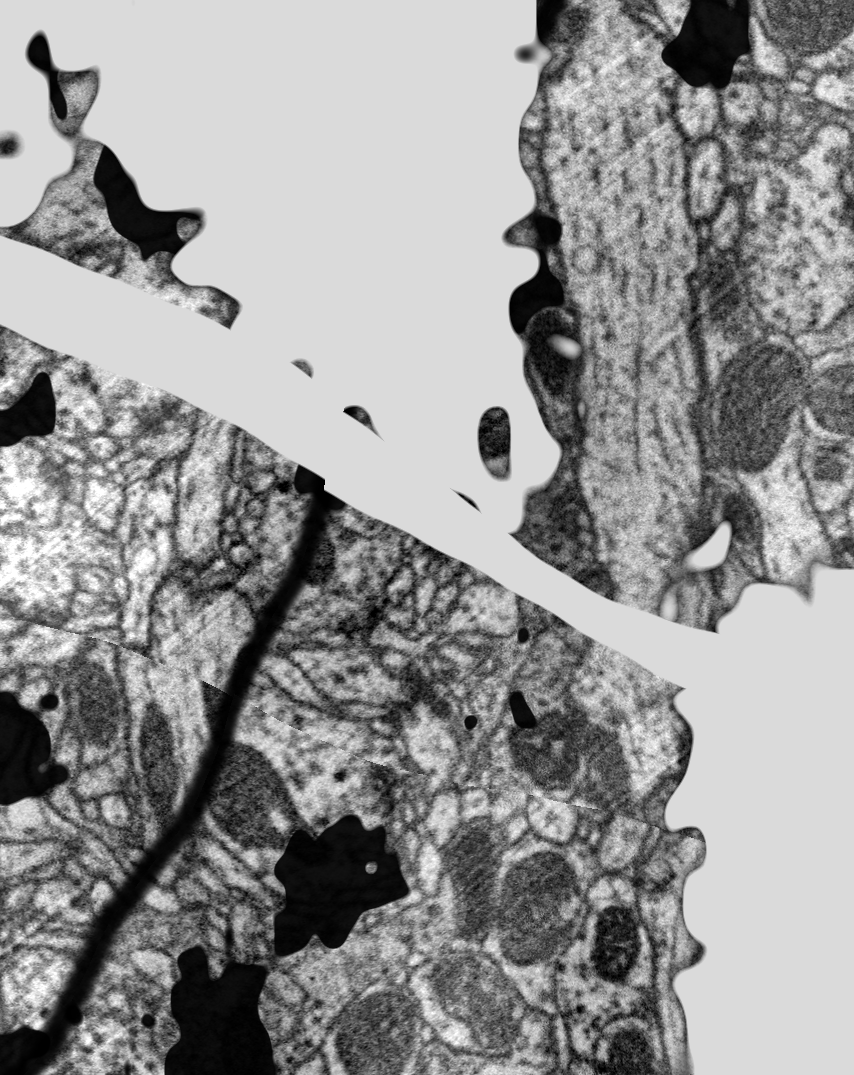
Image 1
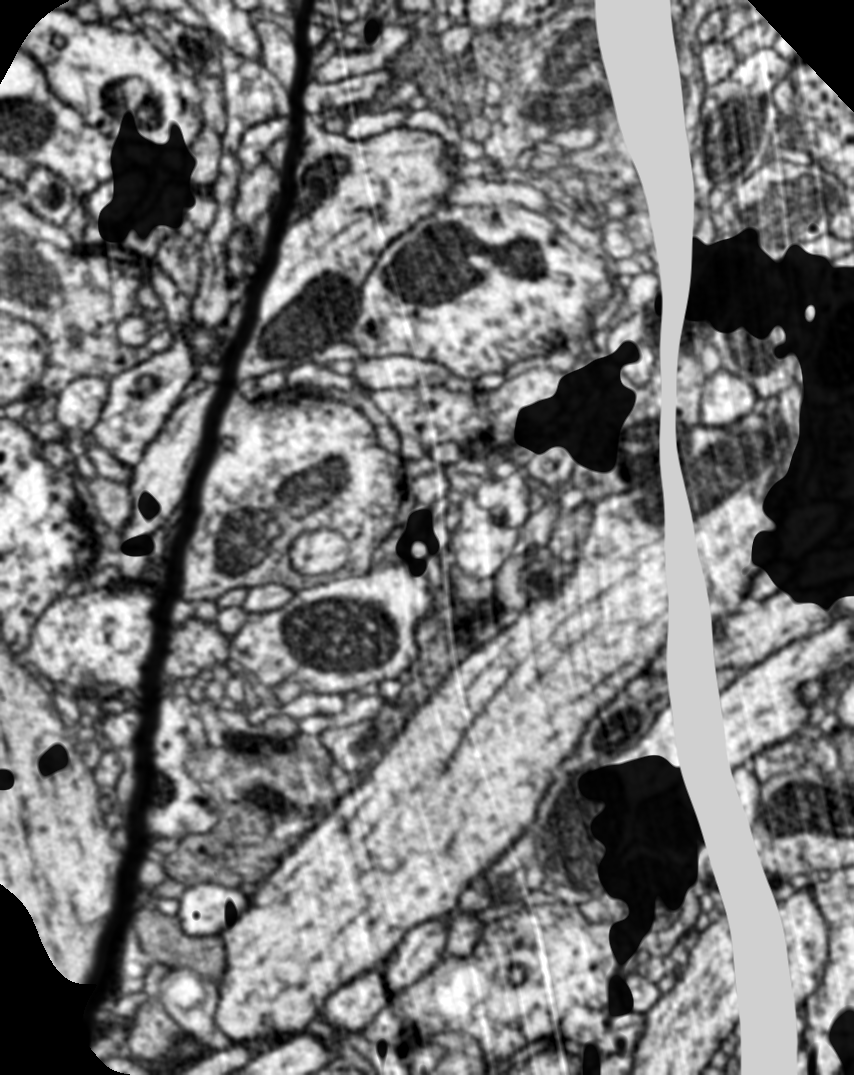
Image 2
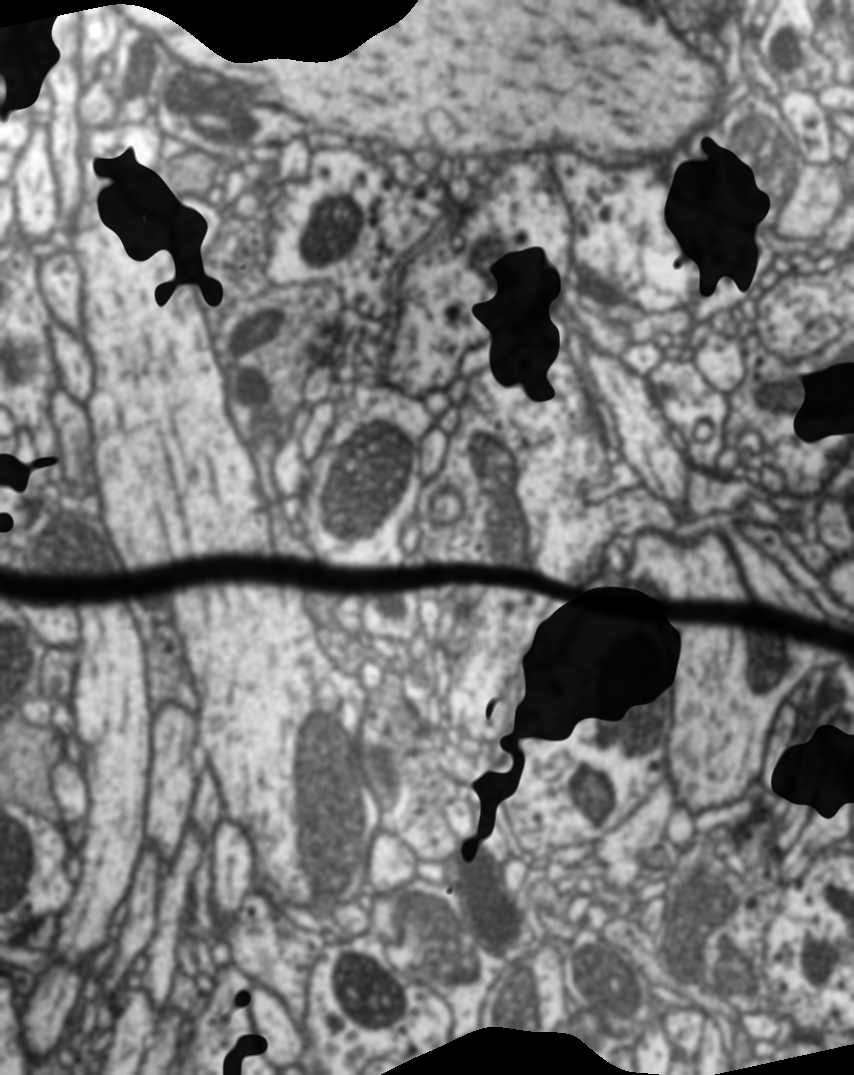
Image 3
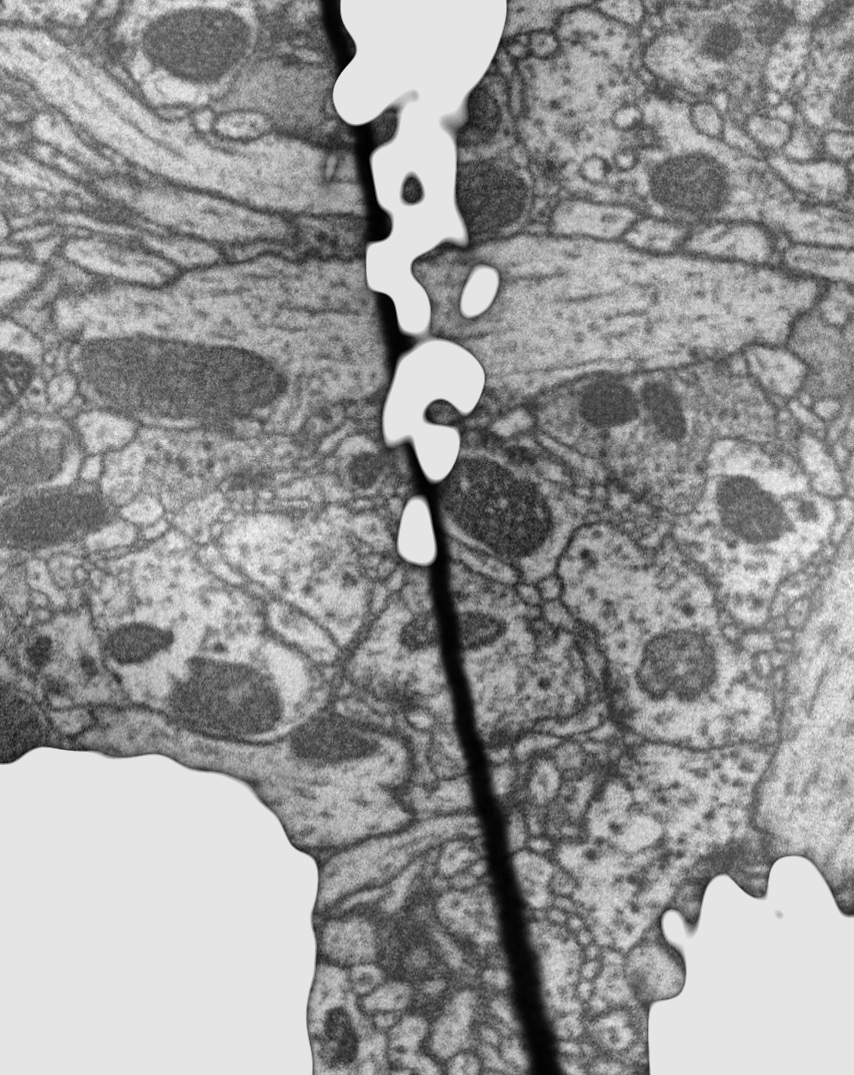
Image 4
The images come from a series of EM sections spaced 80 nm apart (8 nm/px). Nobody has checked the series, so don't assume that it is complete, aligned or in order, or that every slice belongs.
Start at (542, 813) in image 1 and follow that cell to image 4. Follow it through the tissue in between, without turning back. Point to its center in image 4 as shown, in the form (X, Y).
(102, 431)

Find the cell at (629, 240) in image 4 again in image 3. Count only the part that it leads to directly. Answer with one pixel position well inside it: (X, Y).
(75, 372)

